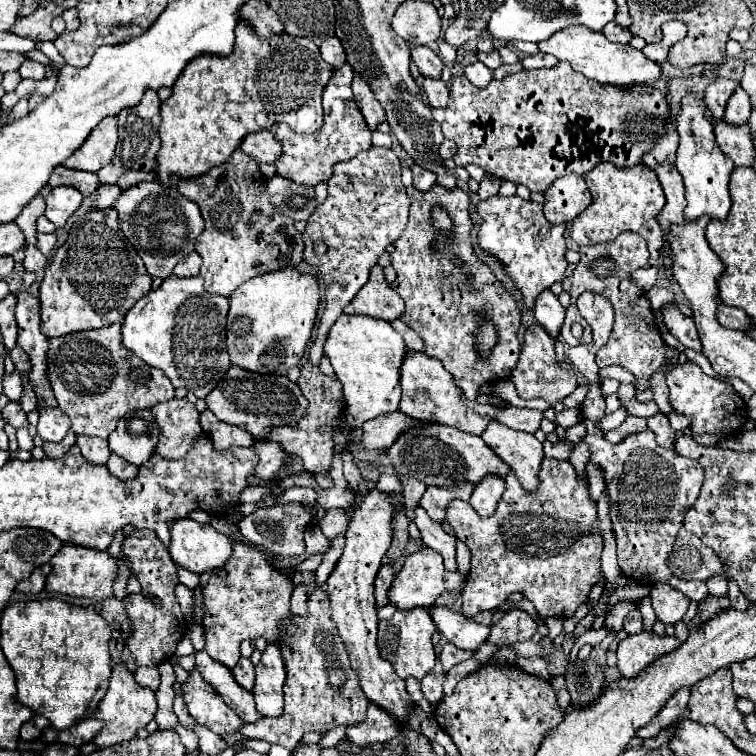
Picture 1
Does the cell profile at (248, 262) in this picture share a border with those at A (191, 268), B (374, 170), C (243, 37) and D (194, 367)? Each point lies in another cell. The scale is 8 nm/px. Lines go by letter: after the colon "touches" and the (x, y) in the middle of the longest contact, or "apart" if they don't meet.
A: touches (201, 260)
B: touches (303, 246)
C: touches (210, 168)
D: touches (209, 291)

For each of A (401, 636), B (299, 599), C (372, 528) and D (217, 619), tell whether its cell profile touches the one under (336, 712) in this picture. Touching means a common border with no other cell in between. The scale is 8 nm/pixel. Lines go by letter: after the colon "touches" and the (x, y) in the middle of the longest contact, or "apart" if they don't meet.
A: apart
B: touches (307, 609)
C: touches (344, 646)
D: touches (281, 628)

